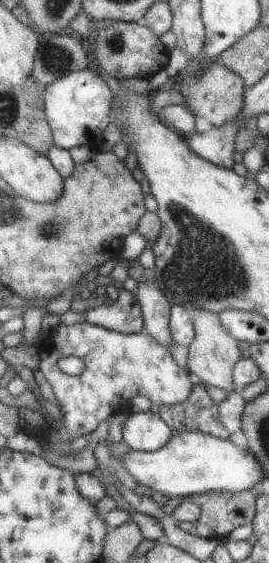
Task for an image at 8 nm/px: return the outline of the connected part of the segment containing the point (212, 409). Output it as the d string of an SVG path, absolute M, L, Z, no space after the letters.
M202 383L192 386L186 401L160 405L157 415L174 433L201 432L220 440L229 439L230 434L218 419L217 403L212 401Z

